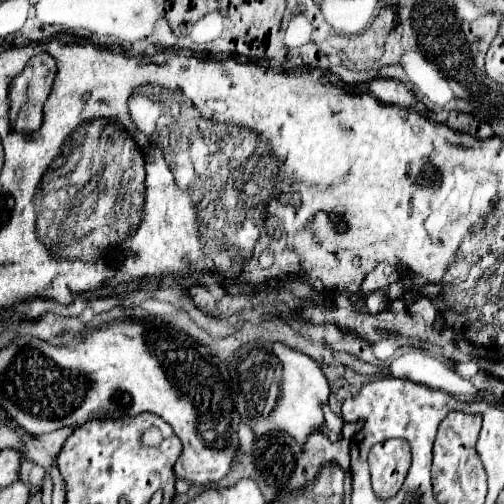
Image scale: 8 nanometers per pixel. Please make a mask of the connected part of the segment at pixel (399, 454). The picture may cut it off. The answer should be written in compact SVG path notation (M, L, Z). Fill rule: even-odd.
M386 440L368 454L372 490L378 498L390 498L402 486L406 468L410 468L410 446L406 440Z

